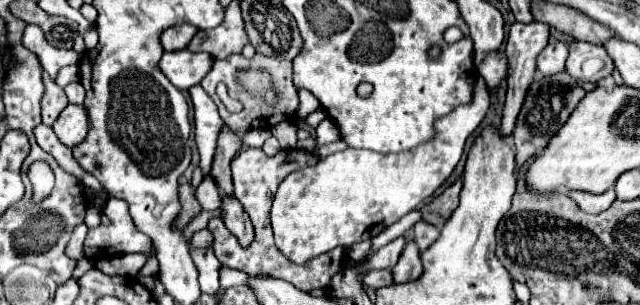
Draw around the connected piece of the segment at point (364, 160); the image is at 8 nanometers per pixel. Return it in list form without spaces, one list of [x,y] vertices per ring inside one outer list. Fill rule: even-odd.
[[[478,79],[476,93],[472,97],[472,105],[460,105],[460,109],[452,111],[448,117],[442,117],[436,121],[436,137],[432,141],[426,141],[424,145],[410,149],[408,153],[378,153],[368,149],[344,149],[338,151],[314,167],[304,167],[300,171],[290,173],[278,187],[274,205],[272,205],[272,229],[274,229],[274,241],[280,253],[290,259],[296,265],[302,265],[310,261],[312,257],[318,257],[322,253],[332,251],[334,247],[350,247],[358,241],[368,239],[368,235],[374,235],[392,223],[396,223],[400,217],[416,209],[424,199],[428,199],[454,171],[458,165],[466,139],[470,133],[480,125],[480,121],[486,117],[486,111],[490,107],[490,95],[484,85],[484,79]],[[368,173],[368,179],[356,179],[352,175]]]

